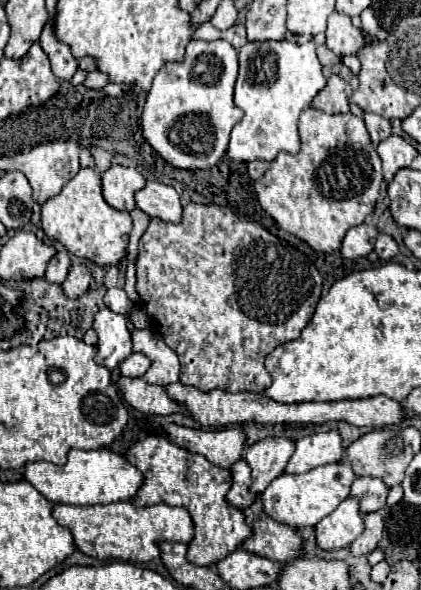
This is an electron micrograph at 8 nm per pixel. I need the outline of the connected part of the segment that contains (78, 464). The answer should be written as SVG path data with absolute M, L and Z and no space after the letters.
M70 450L68 460L62 466L52 462L26 462L22 476L42 496L54 504L110 504L118 500L130 500L142 486L142 472L134 468L122 454L102 450Z

